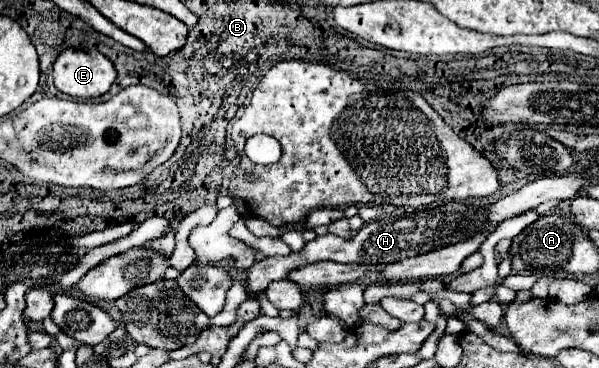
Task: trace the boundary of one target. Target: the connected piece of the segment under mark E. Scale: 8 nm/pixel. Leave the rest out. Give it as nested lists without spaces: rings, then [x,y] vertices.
[[[63,50],[53,64],[57,90],[73,98],[97,98],[115,82],[115,66],[99,50]]]

